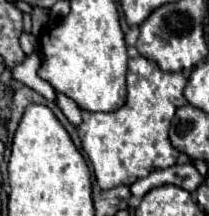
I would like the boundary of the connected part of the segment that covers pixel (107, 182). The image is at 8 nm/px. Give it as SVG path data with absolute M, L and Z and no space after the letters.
M136 57L128 61L126 83L128 99L124 107L112 113L90 113L78 125L82 149L94 167L100 189L132 185L154 169L172 167L180 155L168 139L168 129L176 109L188 103L184 97L186 77L182 73L164 73L150 59Z

